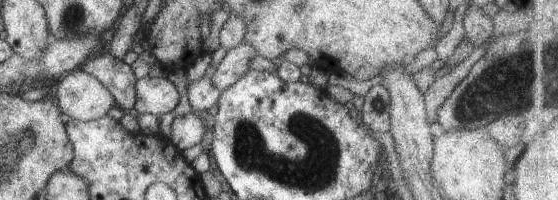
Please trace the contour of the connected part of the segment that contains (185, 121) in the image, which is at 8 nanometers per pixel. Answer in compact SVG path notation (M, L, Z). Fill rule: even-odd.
M194 114L176 115L170 124L169 142L179 151L183 151L206 137L202 121Z

